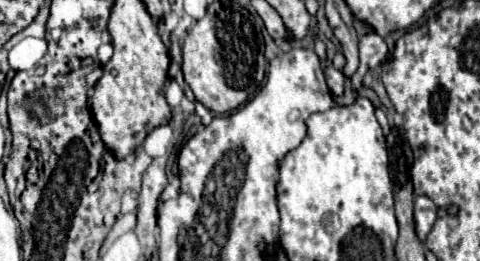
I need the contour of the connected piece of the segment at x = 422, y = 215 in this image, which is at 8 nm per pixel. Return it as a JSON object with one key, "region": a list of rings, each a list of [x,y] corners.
{"region":[[[424,195],[416,197],[414,199],[414,223],[416,223],[416,235],[422,243],[426,235],[430,233],[434,221],[436,221],[436,205]]]}

